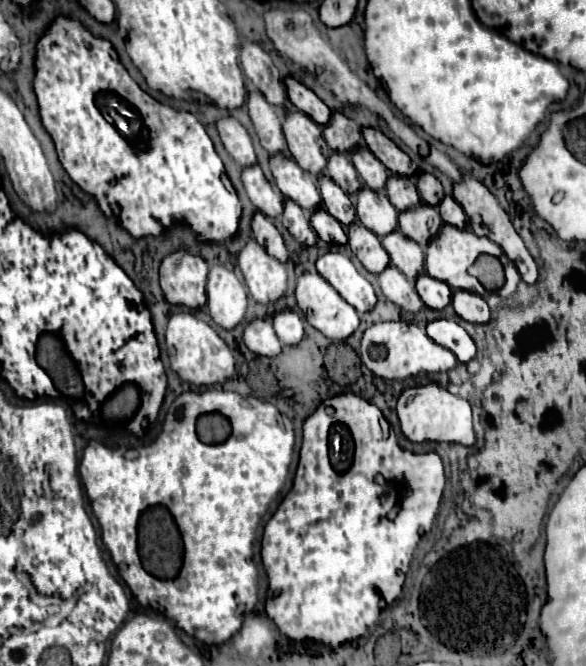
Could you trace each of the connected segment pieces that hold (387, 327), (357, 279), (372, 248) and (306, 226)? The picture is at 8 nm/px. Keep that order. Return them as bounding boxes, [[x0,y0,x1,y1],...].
[[361,321,457,379],[317,251,377,313],[347,223,389,273],[283,199,317,245]]

